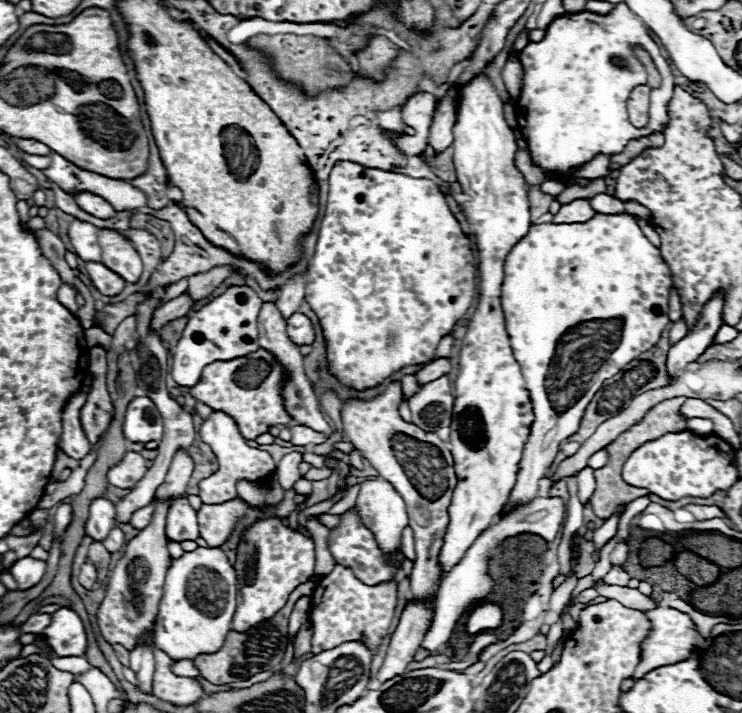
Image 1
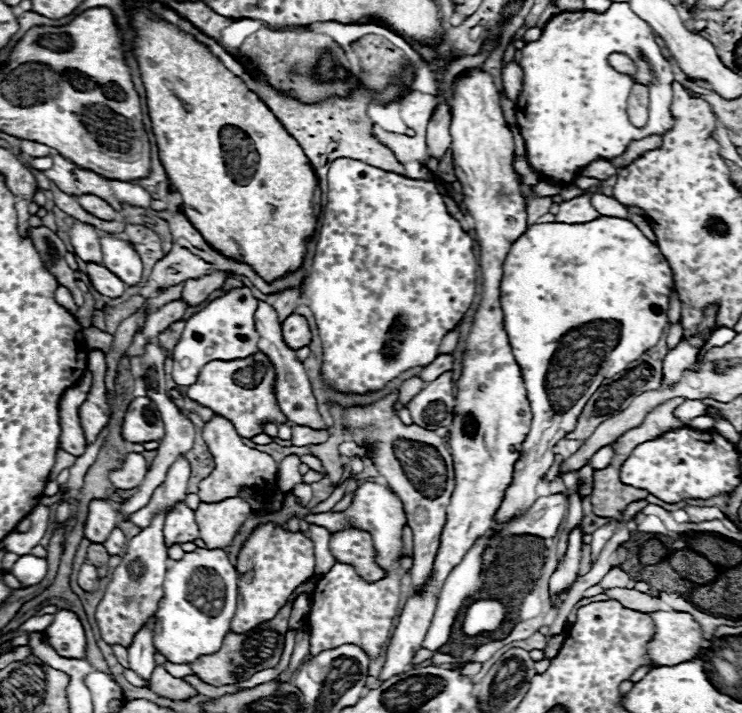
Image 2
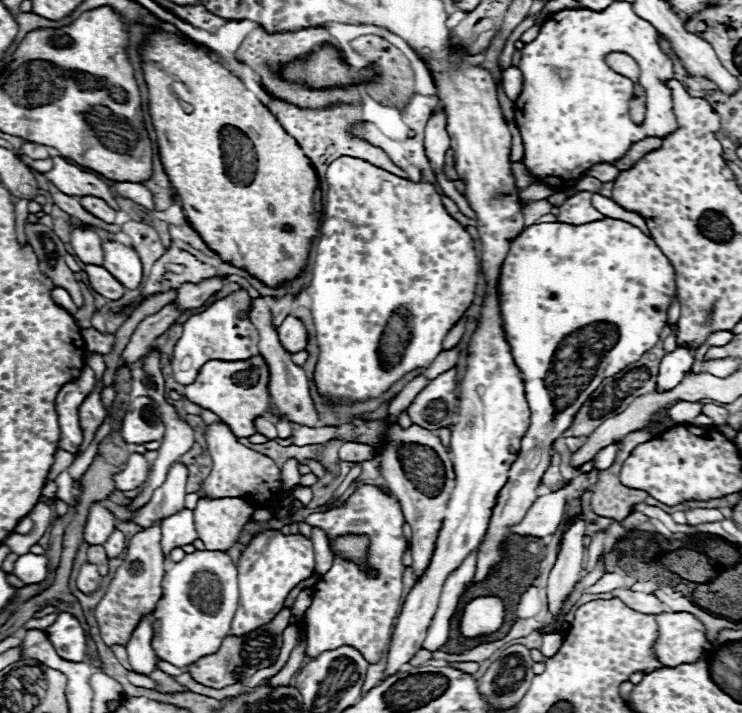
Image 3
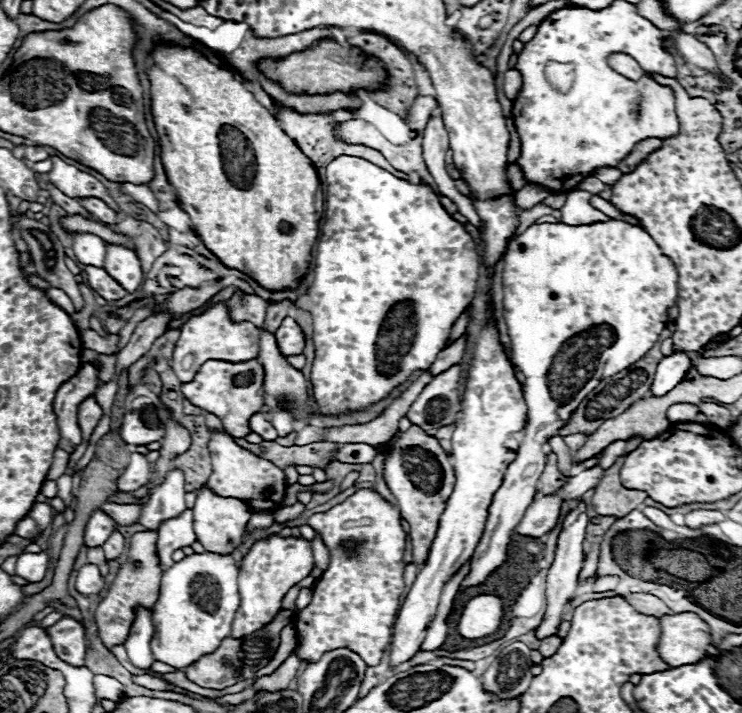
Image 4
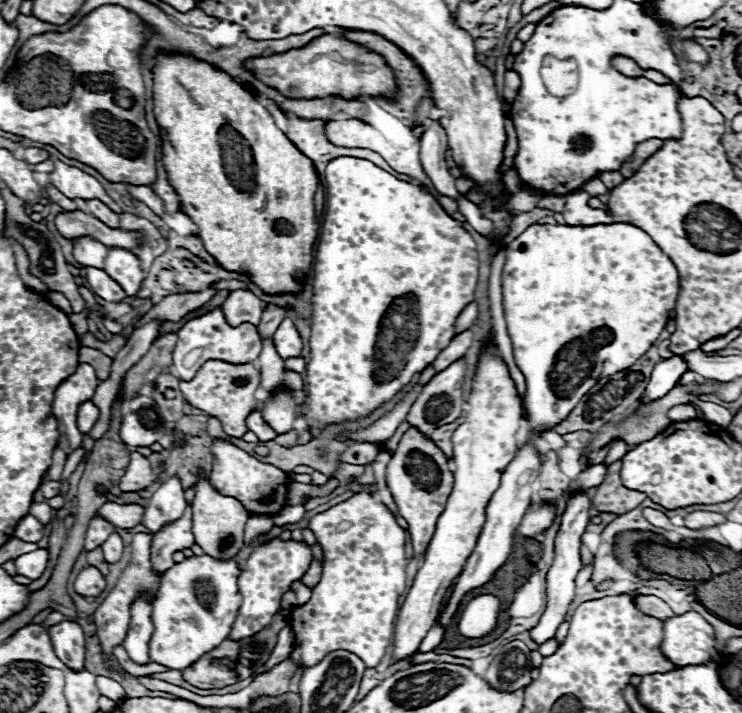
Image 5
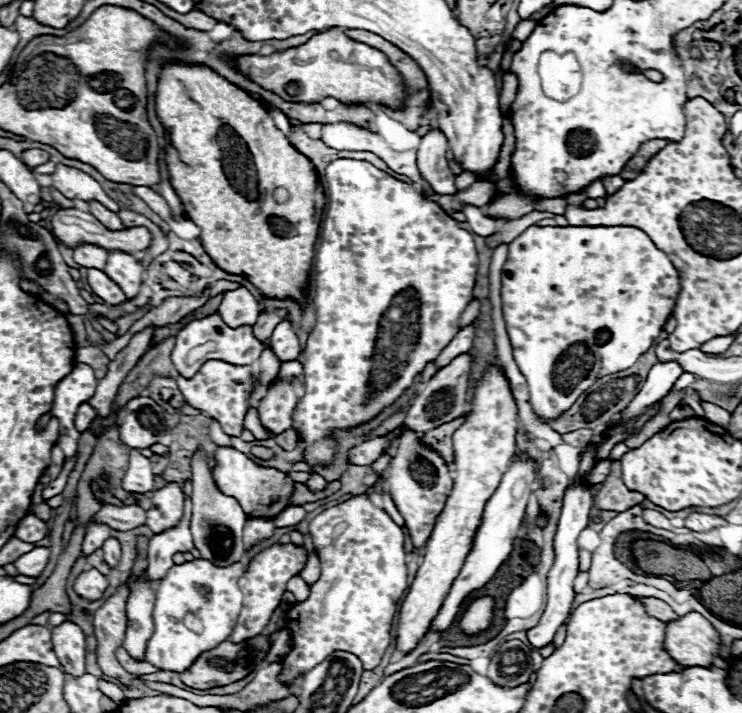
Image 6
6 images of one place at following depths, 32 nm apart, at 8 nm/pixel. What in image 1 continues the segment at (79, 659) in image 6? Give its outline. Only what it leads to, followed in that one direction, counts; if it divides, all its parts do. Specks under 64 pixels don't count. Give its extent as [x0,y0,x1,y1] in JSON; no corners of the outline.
[42,608,86,656]

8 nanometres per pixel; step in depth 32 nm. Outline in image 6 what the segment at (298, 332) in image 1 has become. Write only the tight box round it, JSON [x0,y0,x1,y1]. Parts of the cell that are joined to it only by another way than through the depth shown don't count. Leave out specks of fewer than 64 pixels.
[266,320,300,362]

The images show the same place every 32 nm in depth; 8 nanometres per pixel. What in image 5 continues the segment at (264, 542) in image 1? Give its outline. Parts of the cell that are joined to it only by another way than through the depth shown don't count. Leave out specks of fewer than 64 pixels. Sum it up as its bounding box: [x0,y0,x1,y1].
[228,540,312,640]

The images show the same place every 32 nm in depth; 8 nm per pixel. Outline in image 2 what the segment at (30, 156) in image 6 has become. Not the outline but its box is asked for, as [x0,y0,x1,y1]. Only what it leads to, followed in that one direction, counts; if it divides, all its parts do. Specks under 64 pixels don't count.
[20,140,52,158]

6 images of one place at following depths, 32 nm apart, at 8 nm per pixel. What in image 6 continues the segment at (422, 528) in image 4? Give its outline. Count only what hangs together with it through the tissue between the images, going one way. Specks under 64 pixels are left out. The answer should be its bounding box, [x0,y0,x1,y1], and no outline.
[386,432,452,548]

